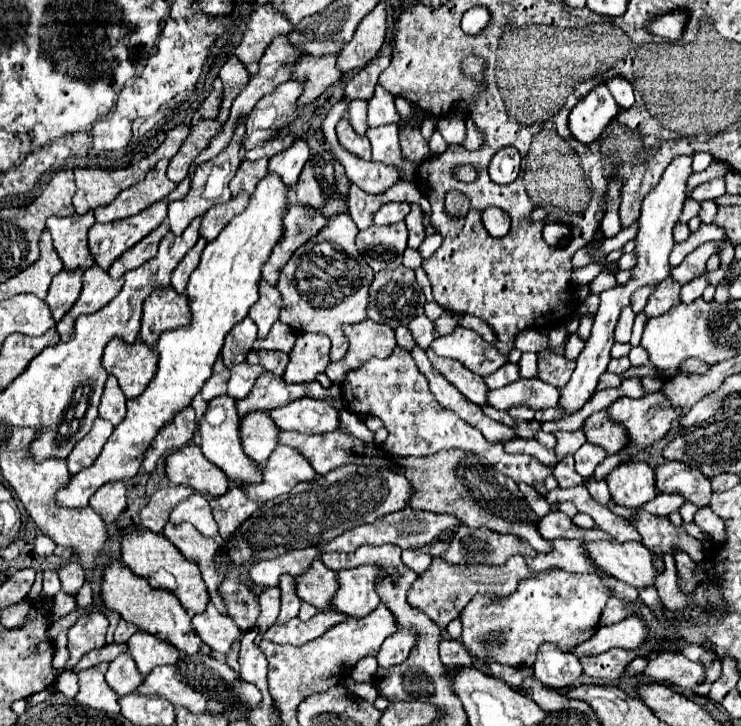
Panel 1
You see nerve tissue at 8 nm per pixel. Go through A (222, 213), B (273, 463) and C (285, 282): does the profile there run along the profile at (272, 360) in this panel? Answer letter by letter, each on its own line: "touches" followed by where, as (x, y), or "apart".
A: apart
B: apart
C: apart

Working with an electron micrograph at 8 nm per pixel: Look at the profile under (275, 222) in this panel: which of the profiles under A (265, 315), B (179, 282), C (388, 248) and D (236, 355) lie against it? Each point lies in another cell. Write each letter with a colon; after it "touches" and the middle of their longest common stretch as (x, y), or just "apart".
A: touches (257, 298)
B: touches (194, 269)
C: apart
D: touches (227, 333)

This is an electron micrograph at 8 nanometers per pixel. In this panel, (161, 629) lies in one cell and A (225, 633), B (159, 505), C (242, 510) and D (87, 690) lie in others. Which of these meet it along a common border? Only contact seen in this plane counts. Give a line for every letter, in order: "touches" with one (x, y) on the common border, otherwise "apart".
A: touches (200, 637)
B: apart
C: apart
D: apart

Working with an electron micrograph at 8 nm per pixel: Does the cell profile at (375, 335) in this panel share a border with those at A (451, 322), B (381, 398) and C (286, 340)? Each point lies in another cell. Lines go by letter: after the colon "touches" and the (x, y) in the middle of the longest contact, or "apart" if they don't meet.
A: apart
B: touches (368, 361)
C: apart

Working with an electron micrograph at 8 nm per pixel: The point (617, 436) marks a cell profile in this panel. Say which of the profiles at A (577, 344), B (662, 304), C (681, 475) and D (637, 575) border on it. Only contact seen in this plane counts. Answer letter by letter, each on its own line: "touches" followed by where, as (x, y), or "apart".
A: apart
B: apart
C: apart
D: apart

